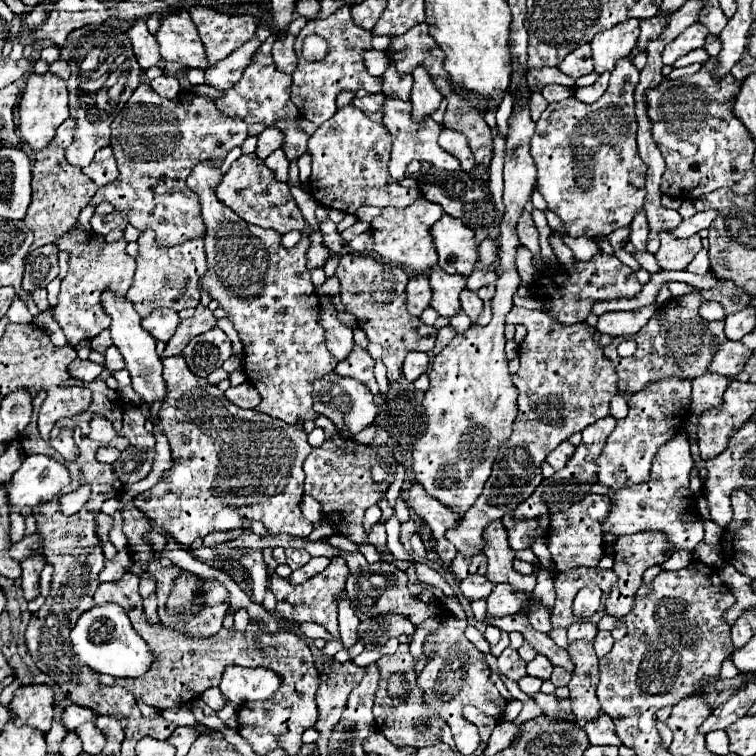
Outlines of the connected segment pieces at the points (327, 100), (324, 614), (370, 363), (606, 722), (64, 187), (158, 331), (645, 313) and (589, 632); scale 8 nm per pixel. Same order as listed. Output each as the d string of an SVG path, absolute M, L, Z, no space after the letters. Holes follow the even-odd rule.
M350 6L338 8L326 20L308 20L302 32L296 36L296 54L298 54L298 68L292 74L292 102L298 106L300 114L314 124L322 124L336 114L336 96L344 90L358 90L364 88L372 94L382 92L382 78L370 78L366 66L362 66L362 54L370 50L372 34L356 26L350 14ZM310 34L318 34L328 42L328 54L324 60L310 62L302 56L304 38Z
M342 556L332 558L332 562L328 564L328 568L324 572L320 572L318 576L314 576L298 586L294 586L288 578L272 574L270 576L270 590L278 600L276 614L284 620L292 620L298 624L300 622L316 622L328 630L332 640L340 640L340 634L338 634L338 598L342 598L342 594L346 594L344 586L346 586L348 574L350 574L350 570L348 570L346 560Z
M354 346L350 358L338 362L334 372L338 376L354 378L354 380L362 382L364 386L368 386L372 394L378 394L378 384L376 384L376 378L374 378L374 360L368 354L368 350L360 348L360 346Z
M600 714L596 720L586 724L586 734L590 744L600 744L600 746L622 746L618 742L618 734L614 734L614 724L610 722L608 714Z
M68 118L56 130L56 136L50 142L50 146L46 150L40 150L34 154L32 204L24 218L26 226L34 232L32 250L40 248L44 244L56 242L62 234L66 234L66 230L70 230L76 224L80 210L84 206L88 206L90 198L98 190L98 186L90 178L86 178L86 174L82 174L82 170L78 166L70 166L66 162L64 152L66 152L66 146L70 146L70 142L74 140L74 132L76 132L76 122L72 118Z
M158 308L154 310L150 316L146 316L142 320L142 326L156 338L156 340L162 340L162 342L168 342L174 332L176 332L176 326L180 324L180 318L174 310L170 308Z
M654 302L654 304L648 304L634 312L606 312L598 318L596 328L614 338L622 336L622 334L636 334L656 310L658 310L658 306Z
M578 622L578 624L572 624L568 628L568 642L578 642L578 640L584 640L584 642L592 642L594 636L596 636L598 628L590 622Z

